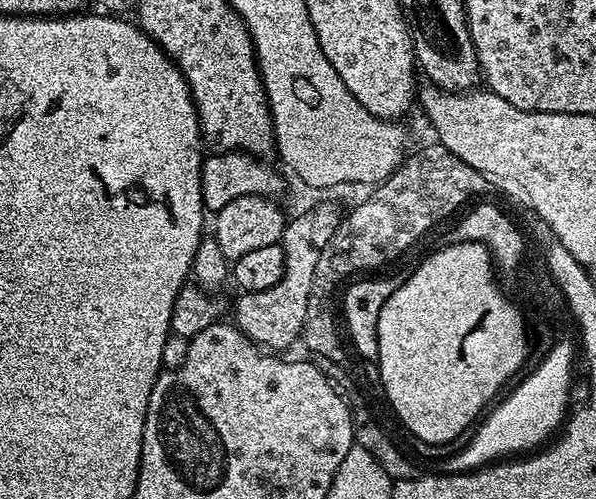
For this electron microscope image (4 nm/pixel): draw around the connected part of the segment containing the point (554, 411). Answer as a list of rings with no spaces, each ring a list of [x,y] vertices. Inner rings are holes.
[[[564,340],[555,344],[545,357],[537,362],[538,366],[505,399],[502,397],[484,415],[480,425],[468,435],[465,447],[450,453],[448,457],[436,459],[436,473],[468,474],[470,470],[480,470],[498,460],[540,447],[546,441],[544,438],[562,425],[567,414],[565,405],[569,402],[569,381],[573,378],[573,346],[569,342]]]

